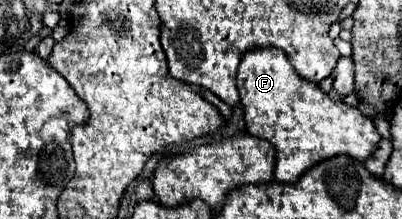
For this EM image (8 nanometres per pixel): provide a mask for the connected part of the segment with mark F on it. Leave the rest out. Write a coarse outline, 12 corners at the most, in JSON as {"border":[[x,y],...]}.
{"border":[[281,49],[247,51],[247,131],[277,151],[275,179],[381,139],[357,107],[299,77]]}

